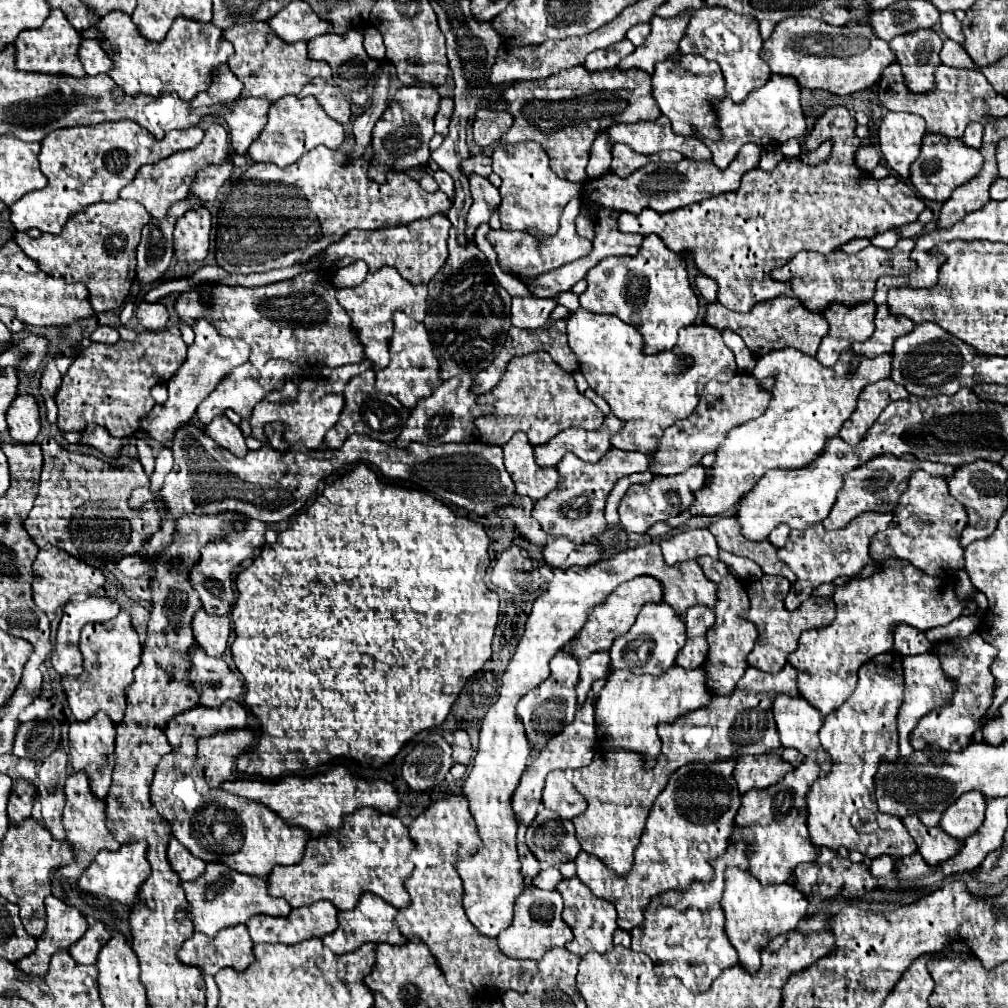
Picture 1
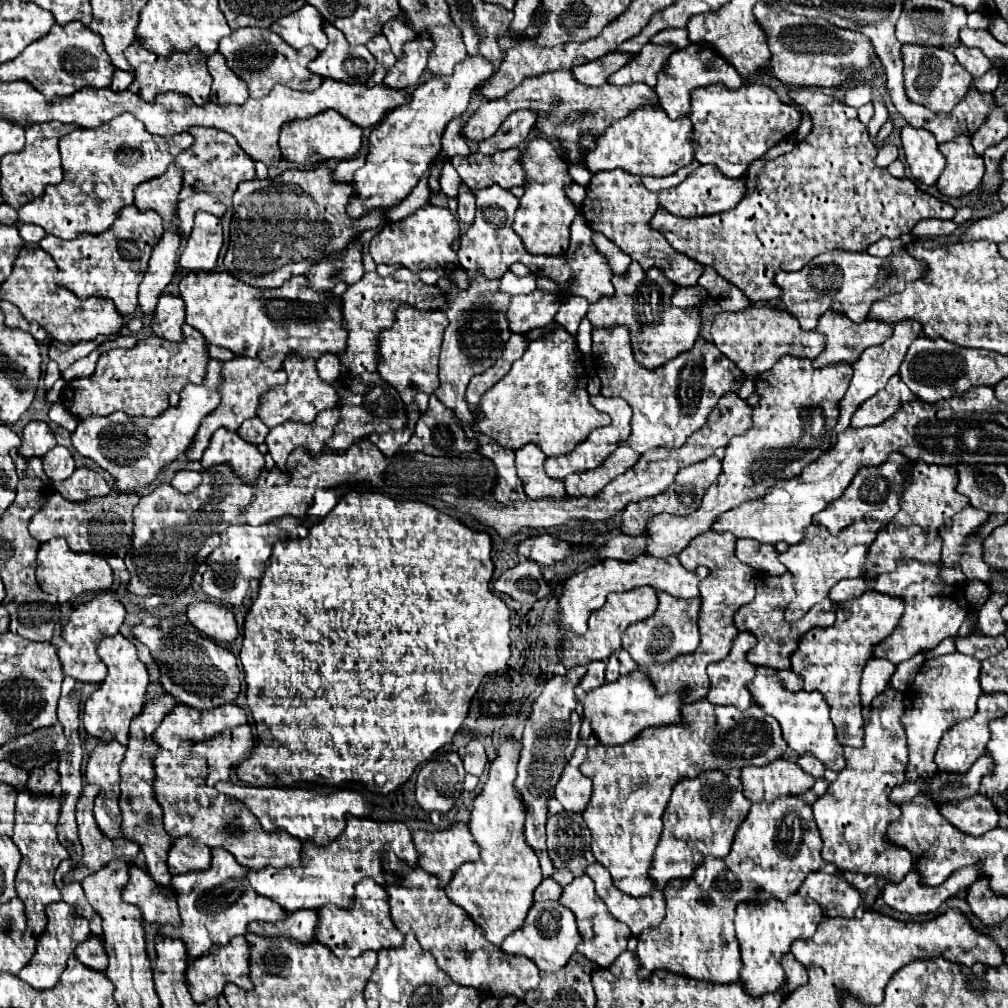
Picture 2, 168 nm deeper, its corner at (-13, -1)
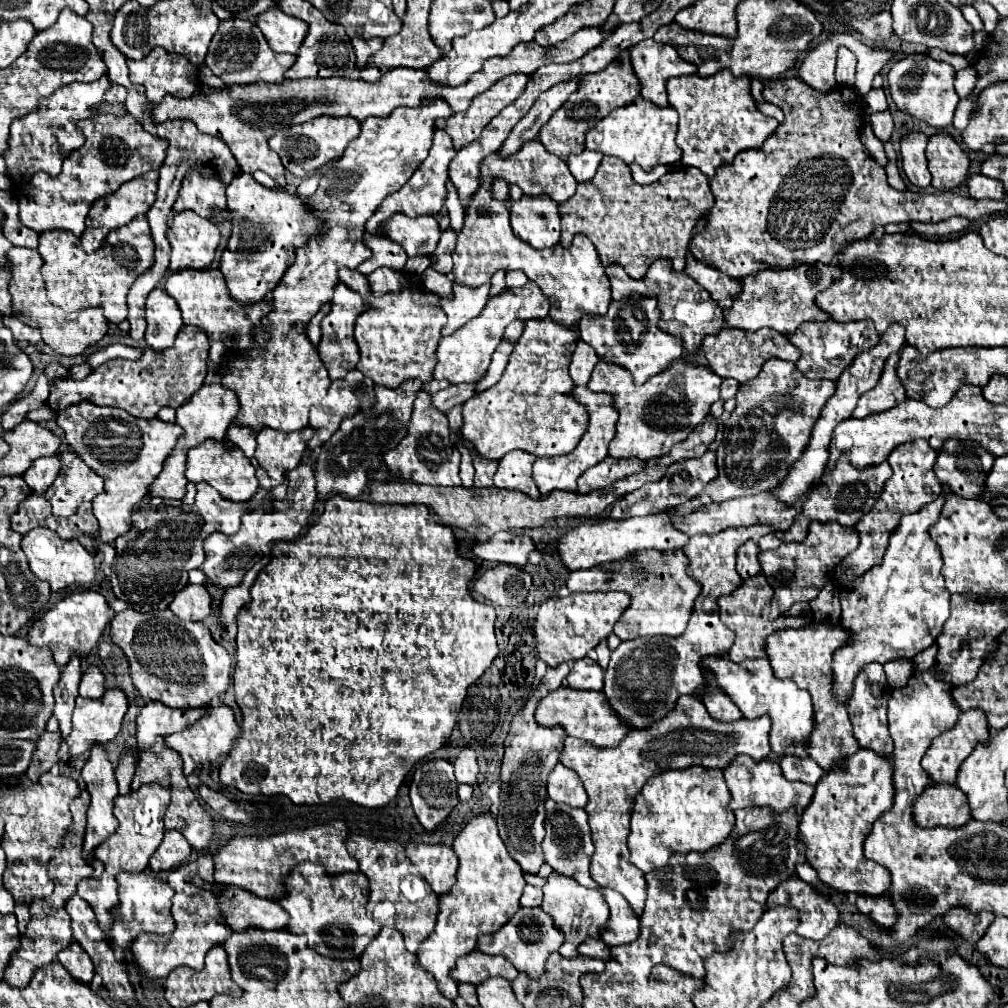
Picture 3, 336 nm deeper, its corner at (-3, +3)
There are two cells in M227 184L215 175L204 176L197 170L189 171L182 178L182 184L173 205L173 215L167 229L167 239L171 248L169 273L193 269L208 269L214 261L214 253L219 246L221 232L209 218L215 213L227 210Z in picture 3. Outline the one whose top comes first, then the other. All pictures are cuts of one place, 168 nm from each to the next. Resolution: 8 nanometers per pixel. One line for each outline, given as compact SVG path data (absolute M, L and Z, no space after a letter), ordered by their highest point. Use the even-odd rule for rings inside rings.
M197 170L189 171L182 178L173 212L189 210L201 217L211 218L211 215L227 210L226 190L227 184L220 177L204 176Z
M194 211L175 212L167 229L171 248L169 273L193 269L208 269L214 261L221 232L209 218Z

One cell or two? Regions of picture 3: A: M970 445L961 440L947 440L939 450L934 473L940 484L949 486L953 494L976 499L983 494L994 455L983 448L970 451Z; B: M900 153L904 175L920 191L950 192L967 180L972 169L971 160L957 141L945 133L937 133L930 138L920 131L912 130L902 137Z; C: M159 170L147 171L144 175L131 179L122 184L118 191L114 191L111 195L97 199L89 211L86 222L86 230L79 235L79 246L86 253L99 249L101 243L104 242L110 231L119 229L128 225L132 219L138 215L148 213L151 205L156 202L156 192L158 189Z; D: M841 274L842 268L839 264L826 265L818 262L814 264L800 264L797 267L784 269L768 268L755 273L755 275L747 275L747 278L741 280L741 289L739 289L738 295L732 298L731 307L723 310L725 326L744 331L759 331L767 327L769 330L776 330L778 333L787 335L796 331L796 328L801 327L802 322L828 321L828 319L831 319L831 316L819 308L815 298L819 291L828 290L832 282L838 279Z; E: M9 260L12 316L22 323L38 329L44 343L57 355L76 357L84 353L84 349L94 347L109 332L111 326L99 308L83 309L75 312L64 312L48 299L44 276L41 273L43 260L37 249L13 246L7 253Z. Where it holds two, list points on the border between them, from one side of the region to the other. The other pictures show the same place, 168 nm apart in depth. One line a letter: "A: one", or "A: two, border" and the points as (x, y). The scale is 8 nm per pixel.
A: one
B: two, border (929, 138), (924, 153), (930, 174), (931, 188)
C: one
D: one
E: one

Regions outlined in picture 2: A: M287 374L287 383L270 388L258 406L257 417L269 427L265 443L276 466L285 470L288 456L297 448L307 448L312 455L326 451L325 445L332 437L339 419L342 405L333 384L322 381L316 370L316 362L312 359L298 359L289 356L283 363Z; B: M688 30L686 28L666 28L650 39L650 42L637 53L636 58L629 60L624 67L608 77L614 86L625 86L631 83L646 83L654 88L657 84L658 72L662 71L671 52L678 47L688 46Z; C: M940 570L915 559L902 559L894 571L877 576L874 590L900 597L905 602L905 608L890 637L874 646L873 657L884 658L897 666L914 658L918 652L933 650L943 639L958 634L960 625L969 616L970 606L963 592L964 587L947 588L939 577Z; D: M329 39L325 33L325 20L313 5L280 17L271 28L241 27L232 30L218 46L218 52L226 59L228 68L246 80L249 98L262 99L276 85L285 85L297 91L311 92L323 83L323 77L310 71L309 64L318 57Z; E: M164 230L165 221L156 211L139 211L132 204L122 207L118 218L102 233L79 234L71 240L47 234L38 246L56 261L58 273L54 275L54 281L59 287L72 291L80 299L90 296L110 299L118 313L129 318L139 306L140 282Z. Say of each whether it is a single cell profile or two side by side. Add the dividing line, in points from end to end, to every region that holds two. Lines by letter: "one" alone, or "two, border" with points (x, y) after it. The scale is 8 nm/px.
A: two, border (338, 402), (329, 408), (322, 409), (309, 422), (289, 420), (269, 428)
B: two, border (650, 42), (662, 45), (673, 44), (677, 47)
C: one
D: two, border (271, 28), (273, 32), (279, 34), (295, 48), (311, 45), (319, 51)
E: one

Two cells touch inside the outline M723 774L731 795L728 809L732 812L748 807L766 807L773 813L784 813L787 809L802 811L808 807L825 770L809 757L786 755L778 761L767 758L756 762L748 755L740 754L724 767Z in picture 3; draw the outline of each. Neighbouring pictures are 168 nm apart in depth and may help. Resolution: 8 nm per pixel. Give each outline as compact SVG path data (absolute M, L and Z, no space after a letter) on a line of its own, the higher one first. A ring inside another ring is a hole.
M736 755L726 767L723 774L729 795L731 795L728 809L732 812L748 807L766 807L773 813L784 813L787 809L806 809L814 796L815 786L800 781L788 781L784 778L777 760L769 758L756 762L748 755Z
M786 755L780 758L778 762L784 778L788 781L800 781L807 783L807 785L816 786L819 779L825 774L825 770L809 757Z

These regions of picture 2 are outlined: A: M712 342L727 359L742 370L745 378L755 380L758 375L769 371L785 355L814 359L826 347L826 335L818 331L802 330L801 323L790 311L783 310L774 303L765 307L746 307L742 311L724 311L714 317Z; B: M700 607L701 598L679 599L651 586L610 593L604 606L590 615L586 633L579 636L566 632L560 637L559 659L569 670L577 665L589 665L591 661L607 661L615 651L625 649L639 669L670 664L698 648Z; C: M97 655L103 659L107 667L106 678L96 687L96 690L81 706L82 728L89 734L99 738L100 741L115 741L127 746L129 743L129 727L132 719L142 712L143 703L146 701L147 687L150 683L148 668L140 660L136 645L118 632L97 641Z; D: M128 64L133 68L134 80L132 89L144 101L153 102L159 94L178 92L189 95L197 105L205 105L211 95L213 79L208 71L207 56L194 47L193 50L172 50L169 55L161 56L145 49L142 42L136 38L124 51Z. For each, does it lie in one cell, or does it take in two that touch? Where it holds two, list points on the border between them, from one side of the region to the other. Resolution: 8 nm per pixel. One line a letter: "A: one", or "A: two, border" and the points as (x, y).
A: one
B: two, border (657, 590), (657, 607), (651, 615), (634, 622), (621, 635), (621, 648)
C: one
D: one

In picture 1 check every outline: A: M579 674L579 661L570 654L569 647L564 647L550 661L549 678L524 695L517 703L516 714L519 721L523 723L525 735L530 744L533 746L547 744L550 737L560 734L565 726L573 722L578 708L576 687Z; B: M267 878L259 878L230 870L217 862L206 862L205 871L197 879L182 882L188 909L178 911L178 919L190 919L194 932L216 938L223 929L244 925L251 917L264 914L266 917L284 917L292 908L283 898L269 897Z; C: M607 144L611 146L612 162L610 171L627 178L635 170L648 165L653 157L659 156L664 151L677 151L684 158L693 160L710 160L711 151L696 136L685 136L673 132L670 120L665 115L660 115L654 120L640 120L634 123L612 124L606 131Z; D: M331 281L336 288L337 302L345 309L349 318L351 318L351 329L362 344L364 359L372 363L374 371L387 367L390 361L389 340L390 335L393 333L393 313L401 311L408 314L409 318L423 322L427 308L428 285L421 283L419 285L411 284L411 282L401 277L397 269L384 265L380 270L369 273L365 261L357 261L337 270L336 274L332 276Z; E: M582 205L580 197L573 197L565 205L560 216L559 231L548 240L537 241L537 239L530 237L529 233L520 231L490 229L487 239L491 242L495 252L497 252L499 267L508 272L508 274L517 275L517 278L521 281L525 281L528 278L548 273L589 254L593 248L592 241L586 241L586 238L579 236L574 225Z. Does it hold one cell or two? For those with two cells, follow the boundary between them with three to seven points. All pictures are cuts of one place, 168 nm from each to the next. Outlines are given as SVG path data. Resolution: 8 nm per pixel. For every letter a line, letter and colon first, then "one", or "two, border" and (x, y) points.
A: one
B: one
C: two, border (611, 146), (614, 144), (625, 144), (637, 153), (652, 157)
D: two, border (368, 272), (357, 285), (336, 288)
E: one

